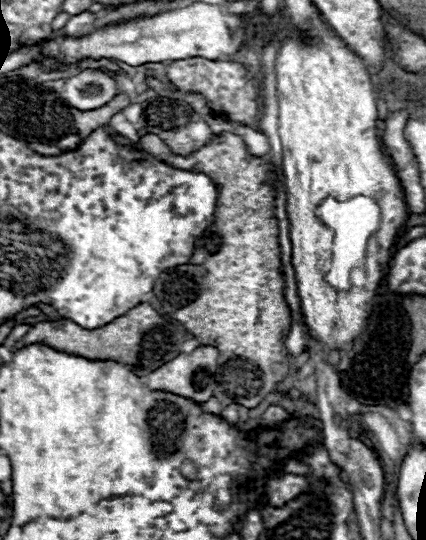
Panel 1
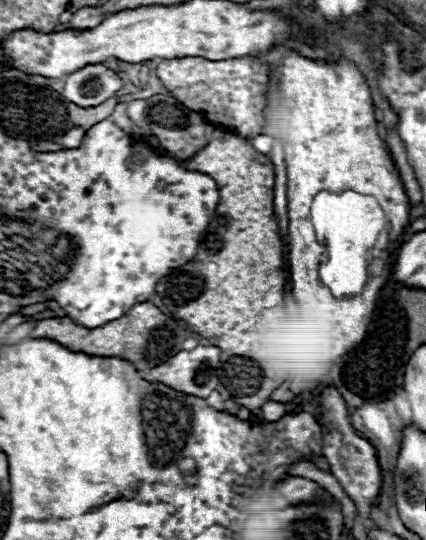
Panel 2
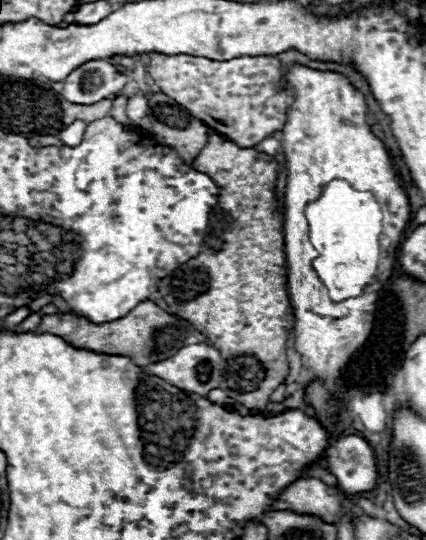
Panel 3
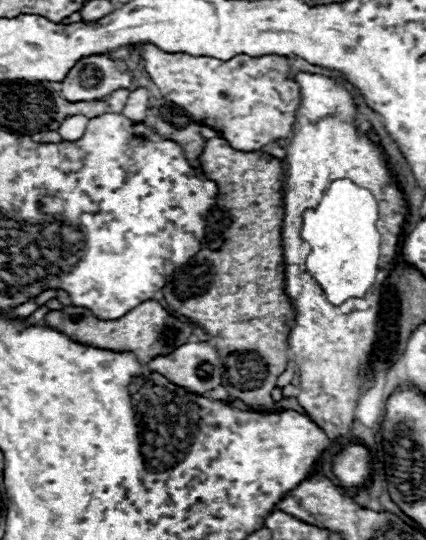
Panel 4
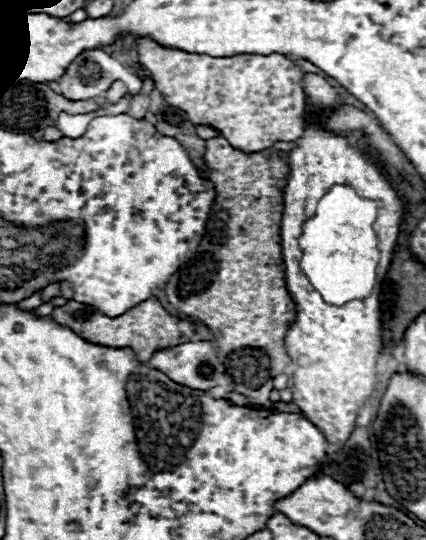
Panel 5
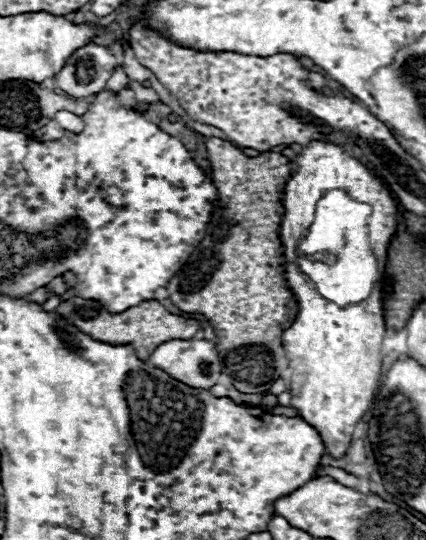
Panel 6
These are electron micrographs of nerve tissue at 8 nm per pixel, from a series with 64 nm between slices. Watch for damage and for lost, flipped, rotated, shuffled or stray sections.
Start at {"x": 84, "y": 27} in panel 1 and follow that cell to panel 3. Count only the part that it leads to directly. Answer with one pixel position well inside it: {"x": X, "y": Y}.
{"x": 86, "y": 14}

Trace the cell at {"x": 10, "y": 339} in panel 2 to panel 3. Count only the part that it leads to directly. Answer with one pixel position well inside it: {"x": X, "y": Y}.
{"x": 31, "y": 324}

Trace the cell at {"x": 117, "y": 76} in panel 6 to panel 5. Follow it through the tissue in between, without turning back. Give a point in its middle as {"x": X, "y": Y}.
{"x": 118, "y": 90}

